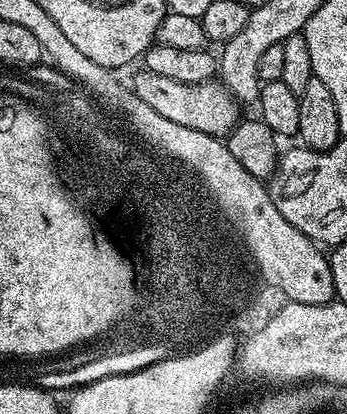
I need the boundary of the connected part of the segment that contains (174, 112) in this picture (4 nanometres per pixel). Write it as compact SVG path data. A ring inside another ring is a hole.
M142 68L134 78L132 90L142 102L147 103L158 114L163 114L164 118L169 118L172 122L179 123L180 126L200 130L202 133L212 136L227 135L240 119L238 101L216 80L204 83L175 82L170 78L163 78L160 74L153 74L152 71Z

